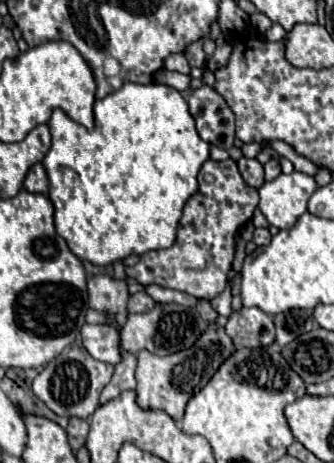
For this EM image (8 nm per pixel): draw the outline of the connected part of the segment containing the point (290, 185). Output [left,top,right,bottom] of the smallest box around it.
[259,171,317,229]

